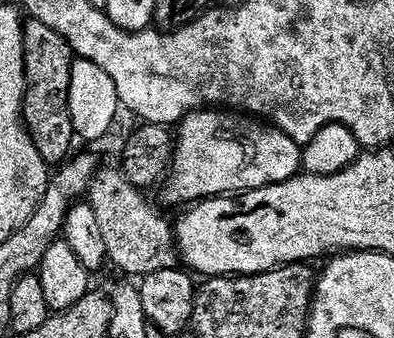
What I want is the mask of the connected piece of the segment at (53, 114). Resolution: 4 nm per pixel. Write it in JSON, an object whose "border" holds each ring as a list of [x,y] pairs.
{"border":[[[28,19],[23,26],[23,57],[27,89],[23,95],[23,122],[33,138],[33,146],[48,166],[58,166],[72,155],[71,143],[76,143],[75,127],[69,110],[69,90],[73,78],[75,51],[45,22]]]}

